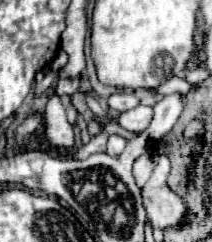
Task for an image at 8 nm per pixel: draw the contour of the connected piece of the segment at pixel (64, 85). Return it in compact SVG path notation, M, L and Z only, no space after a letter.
M79 76L59 80L59 84L57 84L55 92L57 92L59 96L63 96L63 94L75 94L75 92L79 90L79 84L81 84L81 78L79 78Z

